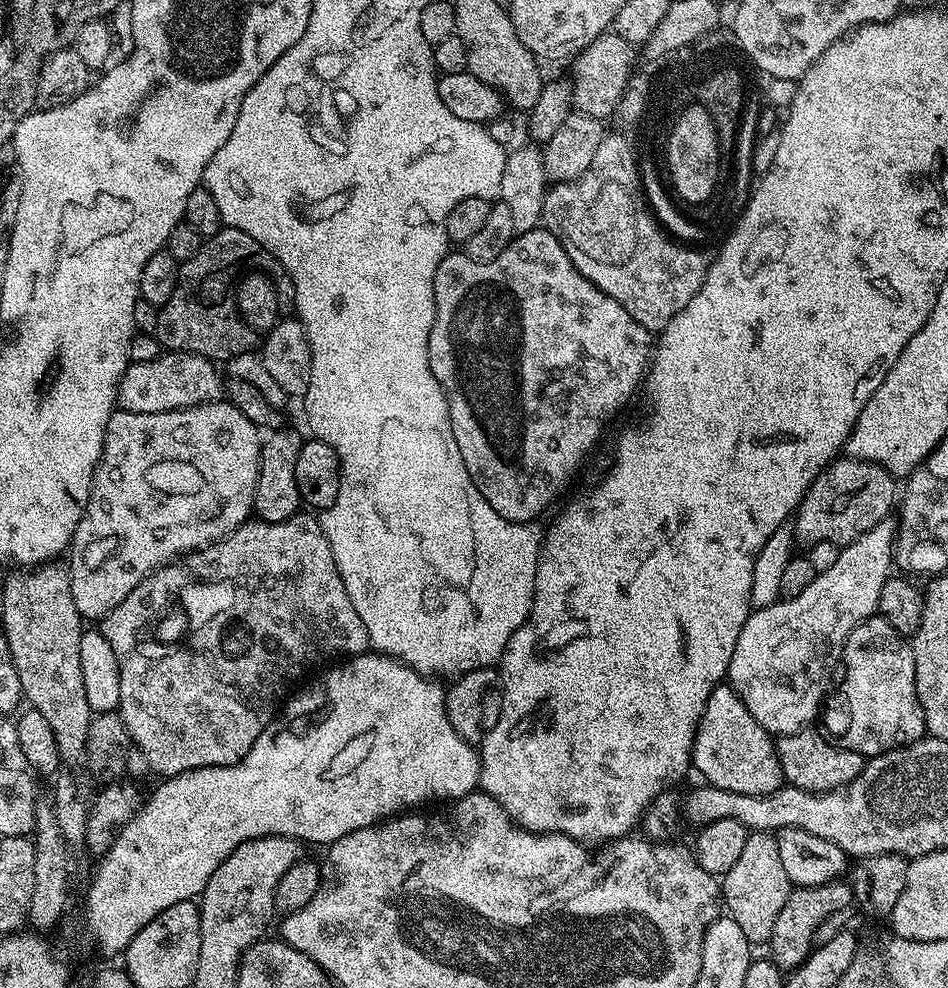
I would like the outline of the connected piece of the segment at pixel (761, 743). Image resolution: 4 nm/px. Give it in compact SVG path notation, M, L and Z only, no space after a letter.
M721 682L706 702L706 710L698 722L698 730L692 743L691 767L695 771L697 768L705 776L703 779L707 783L722 790L734 790L734 794L769 796L785 783L773 737L756 721L754 714L750 714L750 710L746 710L742 698L738 698L738 694L732 689L732 685L727 682Z

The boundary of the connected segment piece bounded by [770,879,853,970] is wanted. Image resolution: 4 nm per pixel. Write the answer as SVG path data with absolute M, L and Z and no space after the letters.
M843 879L831 880L822 886L796 888L788 897L786 906L782 906L782 914L778 914L778 922L774 922L774 934L770 941L772 963L779 966L781 970L797 968L812 953L816 931L822 920L829 918L836 910L847 909L852 903L852 885Z

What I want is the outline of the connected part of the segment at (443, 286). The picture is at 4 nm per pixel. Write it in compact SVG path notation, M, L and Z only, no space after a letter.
M538 226L529 232L519 233L513 240L508 243L506 250L502 250L502 254L498 254L498 258L493 260L475 260L470 258L463 251L452 250L448 255L442 258L442 262L438 262L438 270L434 274L434 306L436 307L436 317L432 323L432 329L428 335L428 357L432 363L432 373L436 375L436 381L442 386L442 390L448 399L448 409L450 410L450 426L454 430L454 442L458 442L458 450L462 454L462 462L466 466L466 470L470 474L470 478L474 482L474 486L478 486L478 490L482 494L482 498L486 498L486 502L490 502L490 506L494 506L494 510L498 510L498 514L502 514L502 518L513 520L516 524L527 524L535 521L535 516L540 516L552 504L552 499L567 486L572 478L572 474L579 468L580 463L584 460L584 455L591 450L596 444L596 439L600 436L600 431L604 428L604 423L615 414L616 410L623 406L632 396L632 391L641 387L642 381L646 376L646 369L649 367L654 351L654 336L648 331L646 326L642 326L642 322L634 322L634 318L630 318L630 314L626 314L626 306L622 306L618 302L614 302L614 298L610 298L610 294L606 294L597 284L590 282L581 274L574 266L574 262L570 262L570 258L566 254L566 250L562 246L562 242L558 242L558 238L554 238L554 234L549 232L547 228Z

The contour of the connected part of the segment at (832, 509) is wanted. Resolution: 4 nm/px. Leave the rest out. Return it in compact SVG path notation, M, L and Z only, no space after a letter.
M837 458L808 488L794 513L794 536L804 546L830 542L843 546L854 542L878 522L889 519L898 500L898 480L880 464L869 460Z

